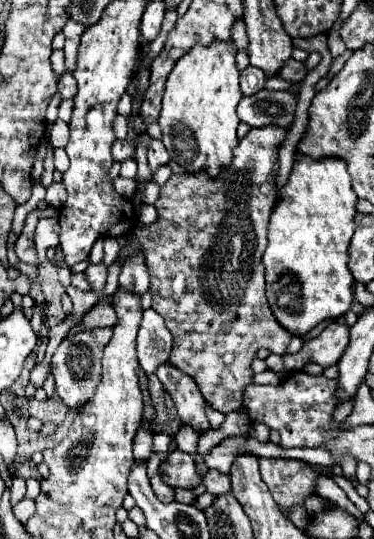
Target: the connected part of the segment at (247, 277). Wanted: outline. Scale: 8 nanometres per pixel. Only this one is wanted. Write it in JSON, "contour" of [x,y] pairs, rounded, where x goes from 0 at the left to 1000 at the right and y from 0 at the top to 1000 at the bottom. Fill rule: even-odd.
{"contour":[[[746,232],[666,239],[623,280],[618,306],[591,314],[580,328],[559,328],[548,317],[516,325],[457,325],[457,332],[430,347],[430,365],[414,377],[425,406],[409,417],[366,425],[345,447],[345,458],[318,466],[318,473],[340,481],[366,455],[382,458],[404,510],[404,570],[441,592],[441,603],[463,622],[452,673],[505,692],[532,714],[548,744],[559,744],[570,759],[591,766],[644,755],[650,725],[676,711],[671,670],[682,666],[682,655],[693,647],[725,647],[741,659],[762,659],[762,647],[783,625],[767,610],[741,603],[741,592],[719,573],[703,518],[709,499],[698,488],[698,473],[714,455],[719,399],[741,369],[741,280],[762,250],[767,239]]]}

